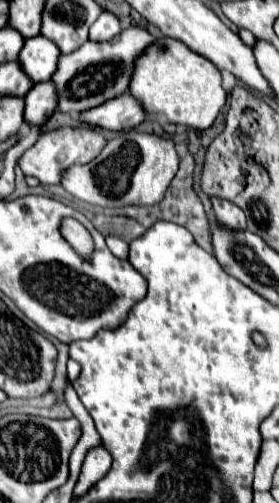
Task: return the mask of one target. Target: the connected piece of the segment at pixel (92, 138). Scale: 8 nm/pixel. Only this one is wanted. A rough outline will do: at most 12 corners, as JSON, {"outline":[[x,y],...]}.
{"outline":[[91,126],[43,132],[21,154],[25,176],[59,184],[107,144]]}

